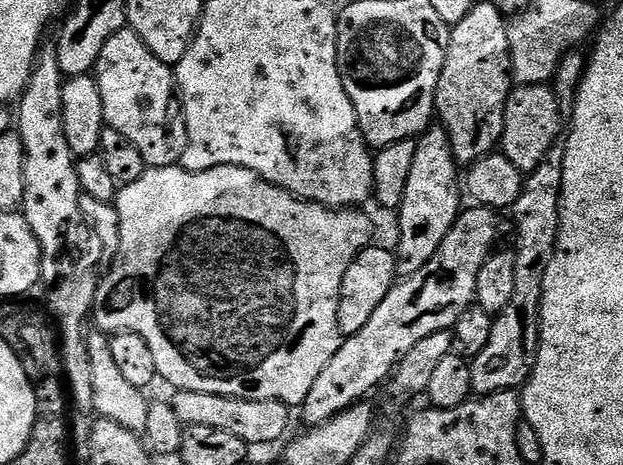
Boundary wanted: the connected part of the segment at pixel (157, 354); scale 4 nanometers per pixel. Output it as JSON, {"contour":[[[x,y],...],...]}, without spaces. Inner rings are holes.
{"contour":[[[181,165],[173,166],[155,166],[147,169],[144,176],[140,176],[140,180],[136,180],[136,184],[128,184],[121,187],[116,199],[118,207],[118,223],[120,224],[120,244],[118,245],[117,254],[113,255],[111,264],[108,269],[101,275],[98,283],[98,291],[96,292],[96,300],[92,311],[92,322],[101,333],[107,336],[121,334],[123,330],[132,332],[136,336],[140,336],[144,340],[144,344],[148,344],[152,356],[156,360],[156,368],[158,369],[158,378],[166,381],[170,388],[174,390],[187,390],[188,392],[212,392],[216,396],[232,396],[240,400],[276,400],[291,408],[301,407],[302,402],[308,396],[308,392],[312,392],[312,384],[316,384],[316,376],[320,376],[320,372],[324,372],[324,367],[328,365],[328,360],[332,360],[332,356],[336,356],[338,347],[342,345],[344,336],[338,327],[336,320],[336,312],[340,304],[340,284],[344,284],[344,272],[348,272],[348,264],[352,264],[352,260],[356,260],[356,256],[365,247],[371,245],[375,241],[374,238],[374,222],[363,211],[358,208],[331,208],[329,206],[321,206],[319,202],[306,202],[302,198],[298,198],[294,194],[289,194],[287,190],[281,190],[278,186],[272,185],[268,180],[264,180],[256,172],[252,172],[248,168],[240,168],[239,166],[221,166],[220,168],[212,168],[204,172],[192,172],[191,170],[183,170]]]}

